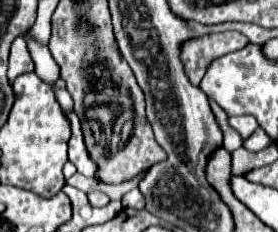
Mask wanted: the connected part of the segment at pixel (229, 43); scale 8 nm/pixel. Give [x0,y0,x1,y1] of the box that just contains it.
[183,31,247,85]

